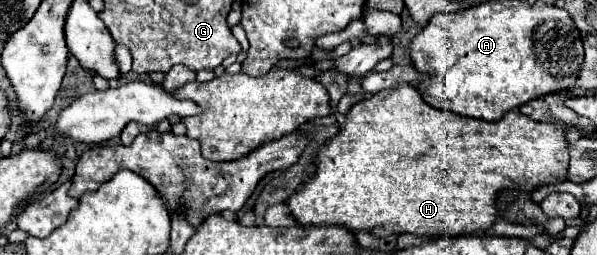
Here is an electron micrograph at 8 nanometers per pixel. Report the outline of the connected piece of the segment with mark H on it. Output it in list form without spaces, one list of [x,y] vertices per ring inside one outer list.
[[[411,84],[389,88],[385,98],[369,96],[353,104],[339,132],[319,148],[315,176],[287,200],[293,218],[307,226],[345,226],[351,232],[365,230],[377,238],[389,234],[427,234],[427,236],[463,236],[487,230],[495,218],[495,198],[501,190],[521,190],[519,198],[505,210],[505,218],[521,224],[541,224],[547,234],[559,234],[565,228],[561,218],[549,220],[539,204],[531,202],[531,190],[541,184],[565,180],[569,152],[565,130],[559,124],[535,122],[529,116],[513,110],[497,122],[471,120],[439,108],[431,108],[421,100]]]

